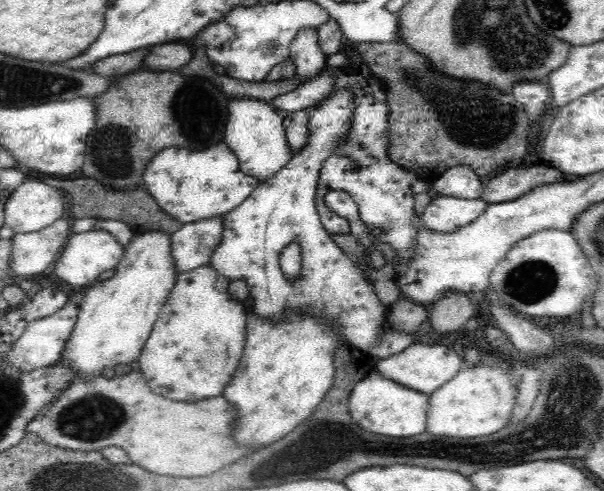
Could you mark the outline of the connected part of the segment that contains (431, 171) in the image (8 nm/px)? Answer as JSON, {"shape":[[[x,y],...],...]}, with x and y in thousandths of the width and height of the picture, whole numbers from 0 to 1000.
{"shape":[[[609,86],[589,90],[589,110],[596,110],[599,126],[613,138],[616,155],[632,171],[636,196],[642,208],[642,326],[659,338],[669,338],[675,350],[685,350],[705,371],[719,371],[728,354],[748,338],[775,338],[795,363],[821,358],[834,346],[834,338],[848,326],[861,326],[874,305],[874,240],[868,216],[848,196],[834,191],[821,179],[781,167],[781,163],[755,163],[732,155],[715,143],[709,122],[679,94],[666,86]]]}

